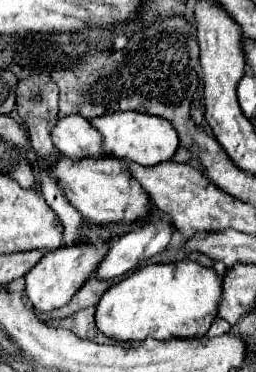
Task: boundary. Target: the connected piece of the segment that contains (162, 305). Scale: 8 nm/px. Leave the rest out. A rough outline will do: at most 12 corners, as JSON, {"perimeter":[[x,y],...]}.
{"perimeter":[[191,259],[137,269],[103,293],[117,341],[199,339],[219,275]]}

